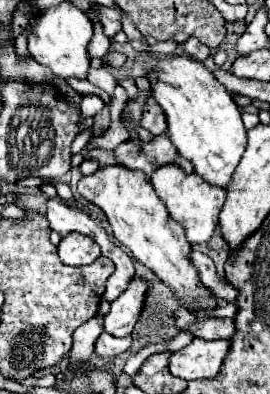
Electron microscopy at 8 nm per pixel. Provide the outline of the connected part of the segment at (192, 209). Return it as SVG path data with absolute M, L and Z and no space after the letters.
M162 166L152 174L152 186L158 198L166 204L172 220L176 220L184 230L190 244L206 244L212 240L218 228L218 214L226 200L226 190L204 182L196 174L184 174L178 166Z

